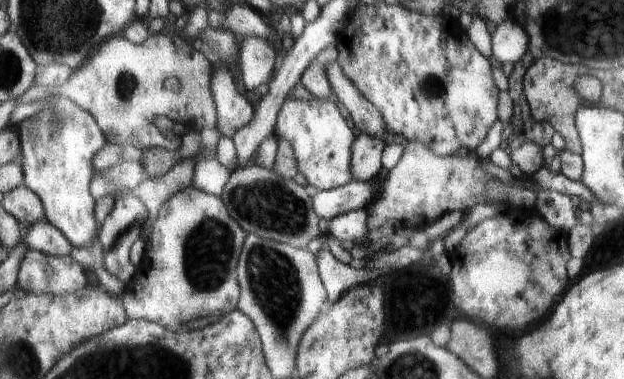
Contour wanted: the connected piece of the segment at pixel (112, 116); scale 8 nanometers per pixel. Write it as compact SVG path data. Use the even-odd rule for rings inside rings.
M159 31L140 44L120 35L107 38L103 49L74 70L55 92L71 97L71 101L79 101L98 122L109 144L133 145L142 150L164 147L171 151L177 145L163 141L155 127L155 117L169 117L173 123L191 129L216 127L216 109L210 89L211 67L210 61L179 35L163 35Z

